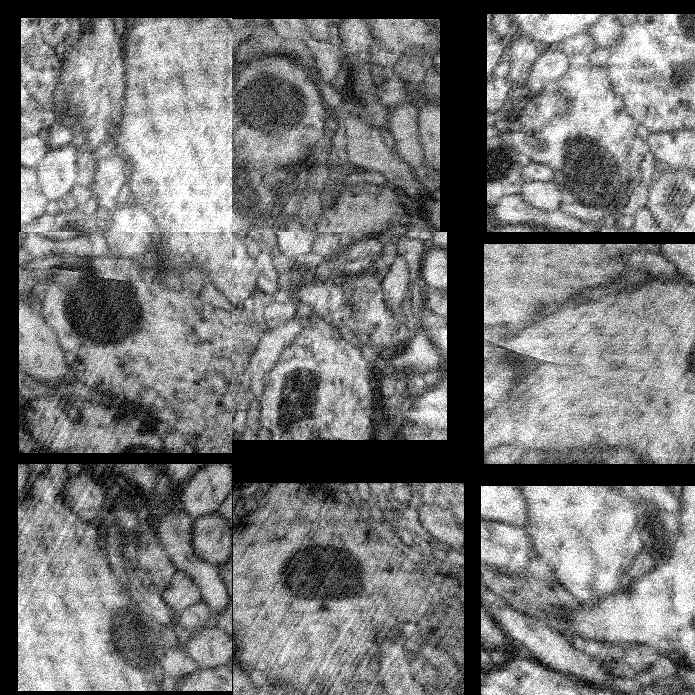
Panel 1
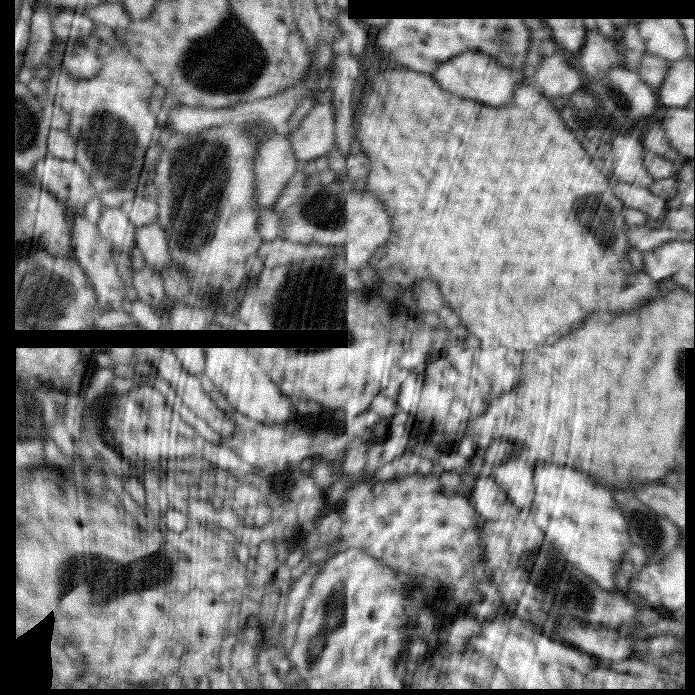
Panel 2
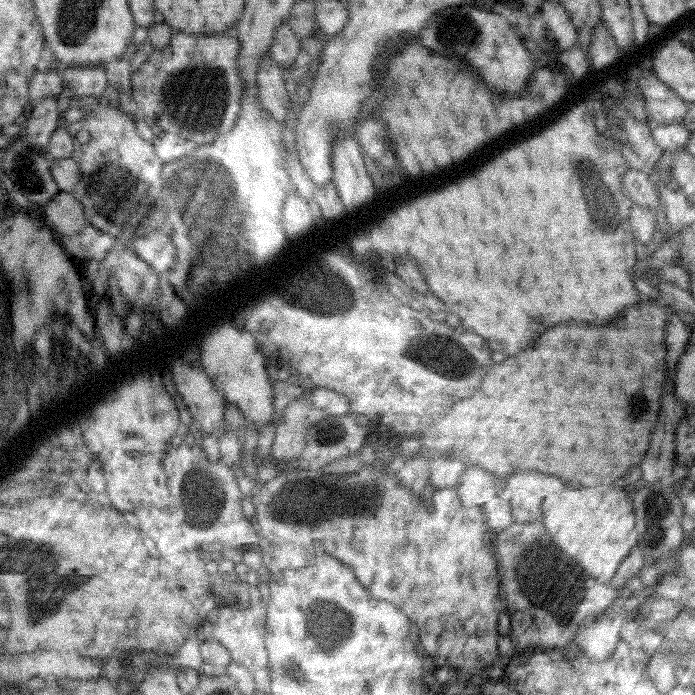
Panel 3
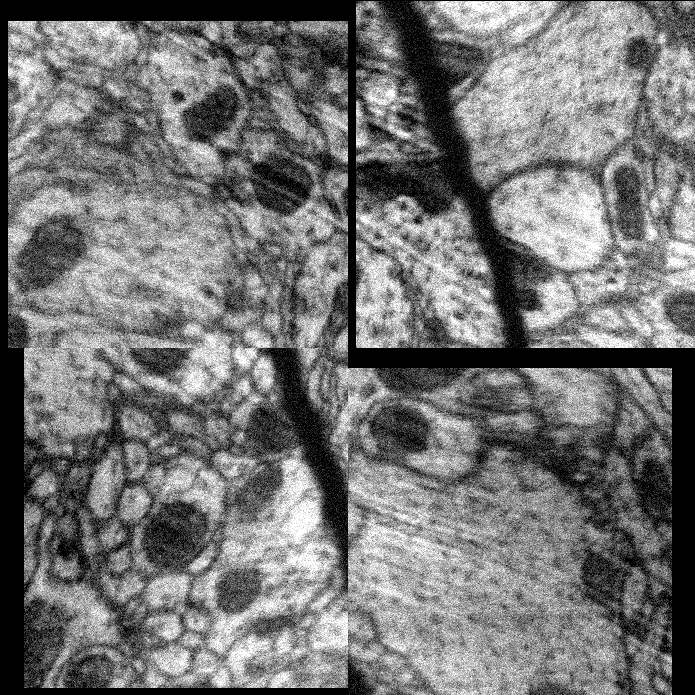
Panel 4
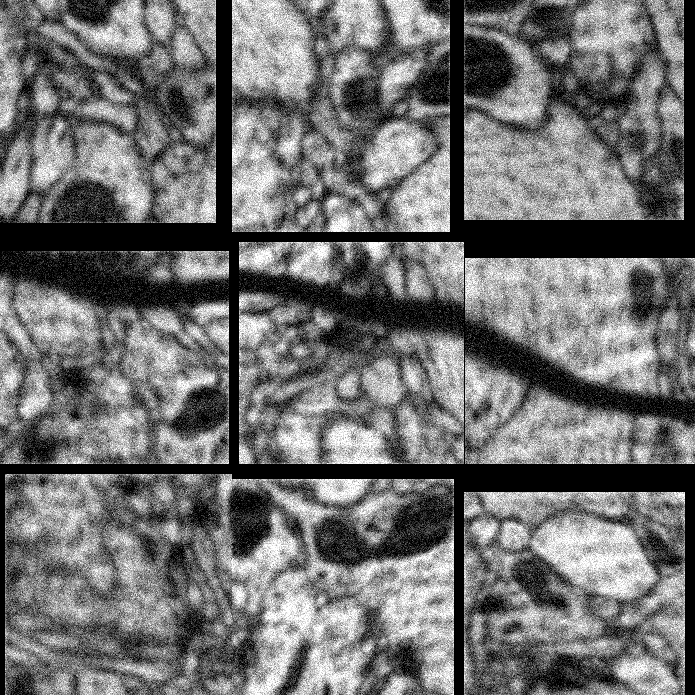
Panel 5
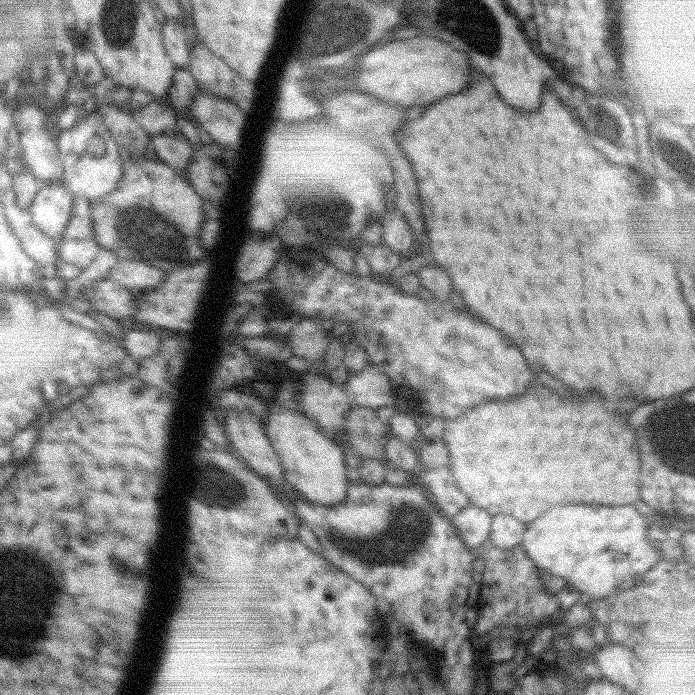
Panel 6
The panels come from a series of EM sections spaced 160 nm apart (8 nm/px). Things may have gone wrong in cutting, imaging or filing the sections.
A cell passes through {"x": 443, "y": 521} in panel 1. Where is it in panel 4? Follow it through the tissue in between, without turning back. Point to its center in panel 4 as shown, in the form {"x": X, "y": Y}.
{"x": 194, "y": 88}

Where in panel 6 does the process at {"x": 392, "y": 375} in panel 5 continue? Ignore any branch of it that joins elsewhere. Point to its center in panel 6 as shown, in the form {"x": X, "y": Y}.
{"x": 308, "y": 341}

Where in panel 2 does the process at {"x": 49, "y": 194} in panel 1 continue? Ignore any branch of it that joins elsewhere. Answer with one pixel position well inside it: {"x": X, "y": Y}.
{"x": 315, "y": 138}

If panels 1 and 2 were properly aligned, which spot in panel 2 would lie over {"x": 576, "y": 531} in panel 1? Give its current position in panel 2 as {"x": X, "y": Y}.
{"x": 561, "y": 506}

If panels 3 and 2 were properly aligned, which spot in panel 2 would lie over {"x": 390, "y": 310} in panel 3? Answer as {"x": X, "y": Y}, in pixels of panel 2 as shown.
{"x": 404, "y": 335}

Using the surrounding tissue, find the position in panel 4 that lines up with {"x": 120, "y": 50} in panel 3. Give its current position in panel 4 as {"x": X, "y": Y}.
{"x": 207, "y": 378}

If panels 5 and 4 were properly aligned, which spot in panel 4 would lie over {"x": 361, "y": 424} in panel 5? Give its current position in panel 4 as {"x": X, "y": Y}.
{"x": 365, "y": 102}

